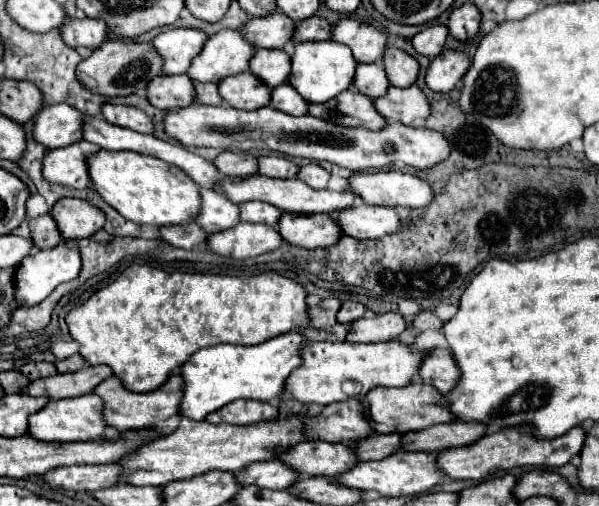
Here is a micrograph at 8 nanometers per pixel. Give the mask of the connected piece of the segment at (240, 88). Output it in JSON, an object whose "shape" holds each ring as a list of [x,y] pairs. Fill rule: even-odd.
{"shape":[[[248,71],[220,81],[218,93],[226,105],[246,111],[260,109],[270,103],[270,89]]]}

